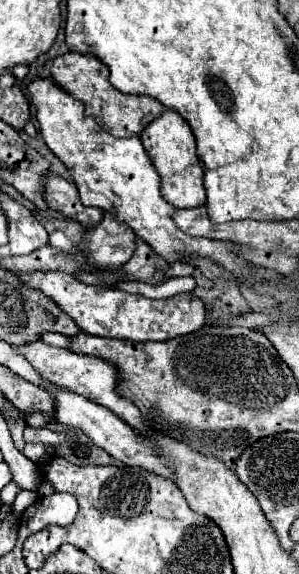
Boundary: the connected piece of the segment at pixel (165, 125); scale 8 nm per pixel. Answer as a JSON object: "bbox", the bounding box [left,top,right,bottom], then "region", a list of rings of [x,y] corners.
{"bbox":[141,110,205,208],"region":[[[163,110],[157,120],[149,122],[149,126],[141,132],[141,142],[151,156],[157,172],[161,174],[161,192],[167,202],[177,208],[195,208],[205,204],[205,188],[203,188],[203,170],[199,166],[199,156],[195,150],[195,138],[189,124],[181,118],[179,112]]]}

